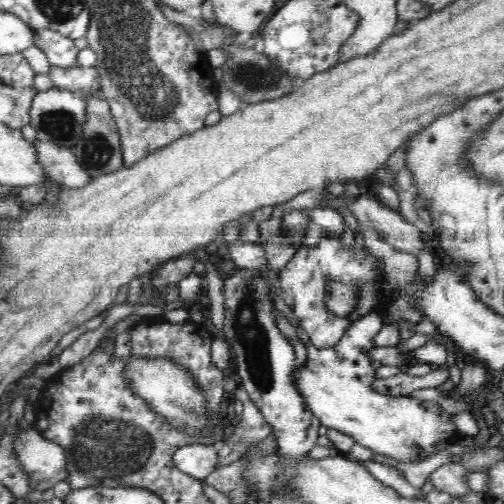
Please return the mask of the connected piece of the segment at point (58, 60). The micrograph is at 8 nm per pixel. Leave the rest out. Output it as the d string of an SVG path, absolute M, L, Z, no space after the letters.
M44 29L36 32L36 40L37 47L44 51L51 66L60 68L77 66L79 50L70 37Z

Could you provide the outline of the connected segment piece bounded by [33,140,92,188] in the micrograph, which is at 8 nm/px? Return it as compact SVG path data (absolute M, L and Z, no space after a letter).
M35 141L36 157L38 163L44 169L44 173L51 180L66 188L82 188L90 179L90 175L84 171L76 161L72 150L59 145Z

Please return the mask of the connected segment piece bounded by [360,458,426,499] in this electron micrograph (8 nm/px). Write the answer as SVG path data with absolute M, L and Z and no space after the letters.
M377 458L360 462L363 467L380 483L393 488L398 494L412 499L424 499L420 488L416 488L406 481L404 474L395 467L383 463Z

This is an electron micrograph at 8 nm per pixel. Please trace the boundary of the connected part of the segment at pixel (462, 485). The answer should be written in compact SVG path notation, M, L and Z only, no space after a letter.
M460 462L448 463L434 470L426 480L434 485L434 489L451 494L453 497L464 496L470 492L464 479L468 472Z

